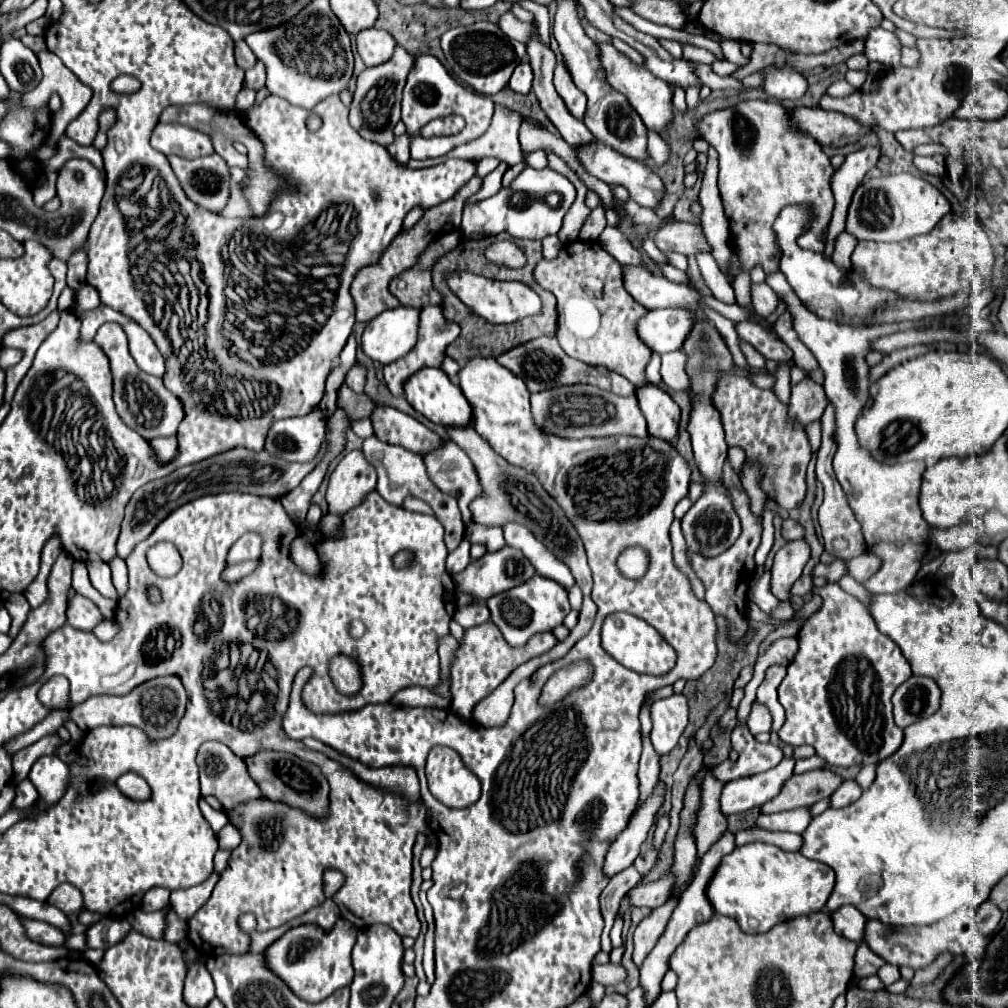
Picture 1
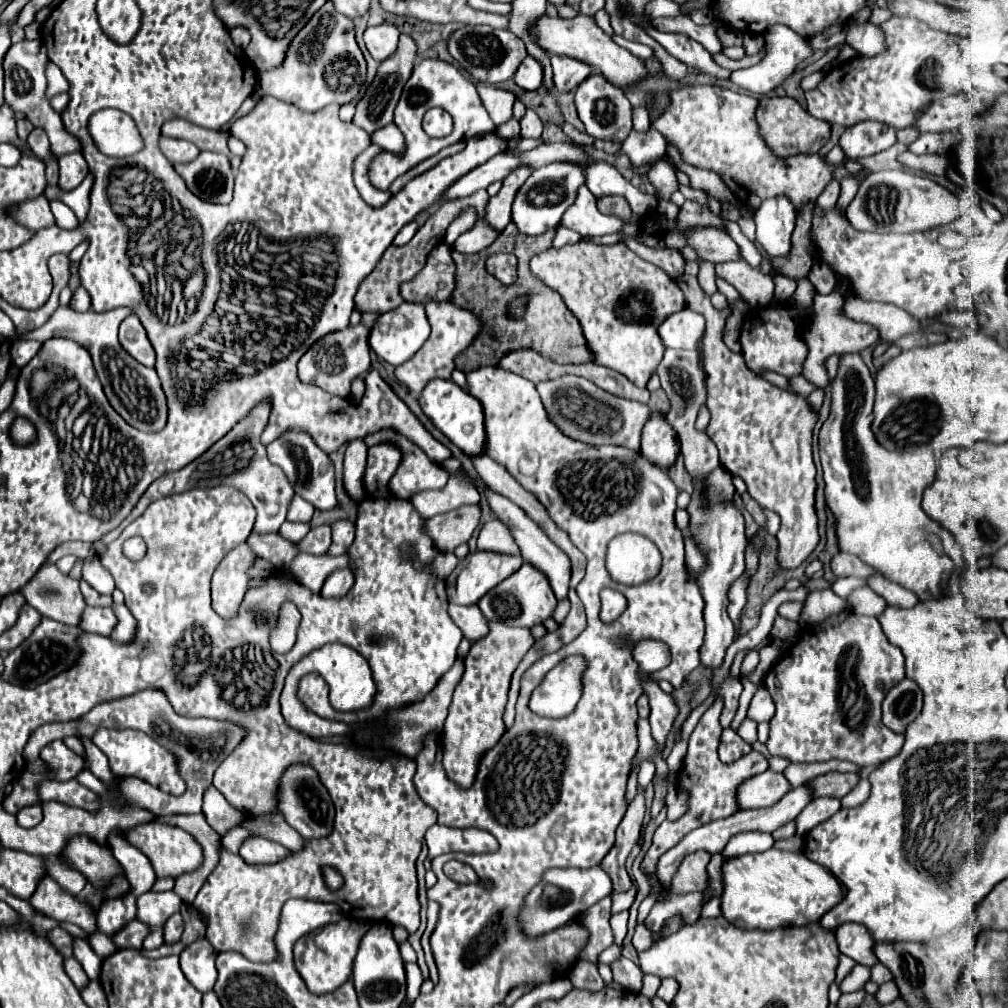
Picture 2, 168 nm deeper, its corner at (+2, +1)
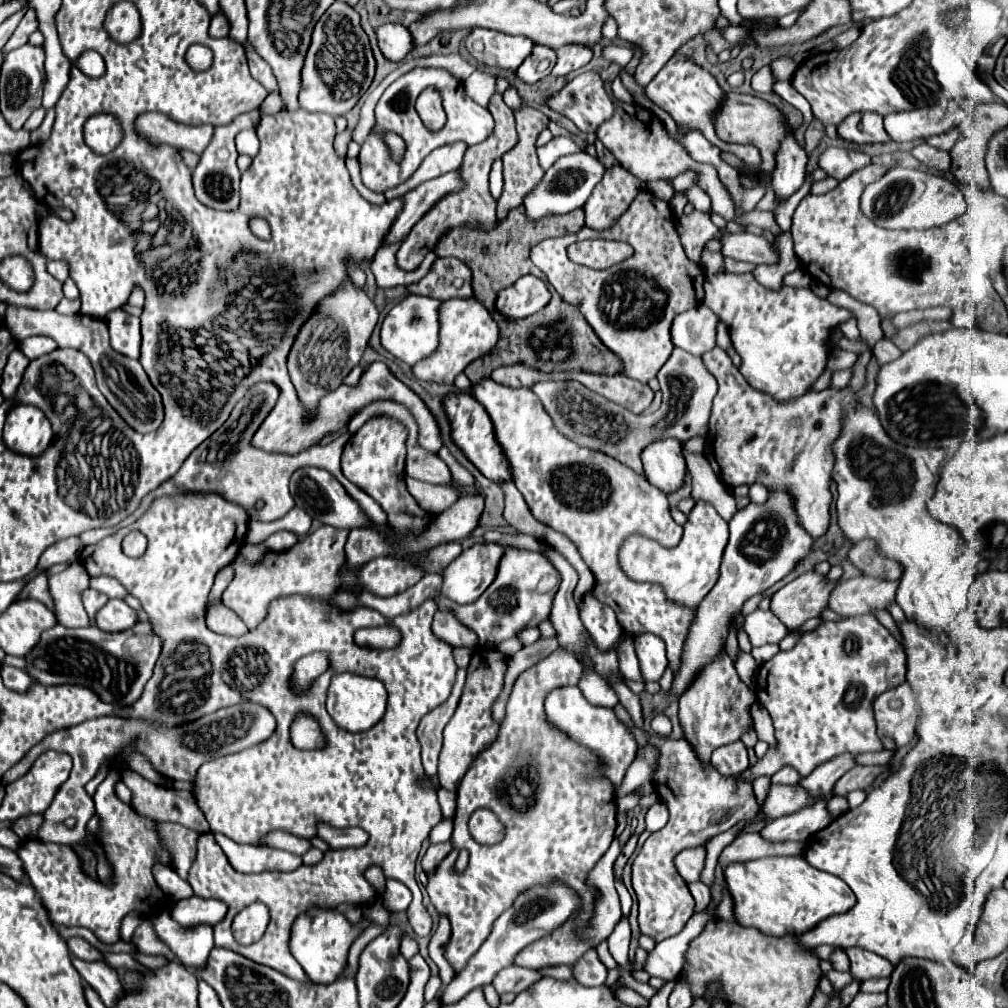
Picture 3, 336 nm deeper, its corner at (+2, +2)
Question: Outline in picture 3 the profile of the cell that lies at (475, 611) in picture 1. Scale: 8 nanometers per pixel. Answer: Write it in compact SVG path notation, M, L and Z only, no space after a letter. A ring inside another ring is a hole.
M436 611L432 629L434 629L434 635L438 635L438 639L442 639L444 643L452 647L476 647L478 645L478 637L474 635L474 631L458 623L456 617L448 611Z

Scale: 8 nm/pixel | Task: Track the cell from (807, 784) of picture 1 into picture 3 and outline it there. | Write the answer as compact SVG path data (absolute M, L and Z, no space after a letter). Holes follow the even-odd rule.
M856 765L846 775L842 775L834 785L834 795L848 795L854 789L870 787L878 775L888 771L888 765Z

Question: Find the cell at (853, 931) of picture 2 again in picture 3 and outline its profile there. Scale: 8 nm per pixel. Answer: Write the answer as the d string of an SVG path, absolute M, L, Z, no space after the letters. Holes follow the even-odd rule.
M858 947L846 949L846 955L850 957L850 975L860 983L868 979L888 977L894 969L888 959L880 959L880 955L874 955Z

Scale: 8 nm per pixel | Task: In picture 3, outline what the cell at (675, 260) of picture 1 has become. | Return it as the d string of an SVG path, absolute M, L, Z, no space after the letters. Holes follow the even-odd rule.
M698 210L679 217L676 230L686 255L696 263L706 241L712 240L718 233L718 227L710 221L710 215Z

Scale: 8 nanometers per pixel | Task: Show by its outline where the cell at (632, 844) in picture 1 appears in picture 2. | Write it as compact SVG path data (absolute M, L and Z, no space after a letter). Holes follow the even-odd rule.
M594 866L588 870L580 868L552 868L544 872L544 878L532 888L526 896L526 904L520 914L522 928L528 936L546 934L558 926L564 926L570 918L576 918L586 908L606 898L612 892L612 878L602 872L602 866Z

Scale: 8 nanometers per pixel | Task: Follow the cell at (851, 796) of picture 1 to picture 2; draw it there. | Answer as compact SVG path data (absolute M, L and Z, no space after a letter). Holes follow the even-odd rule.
M814 798L798 816L796 816L796 834L804 836L816 824L828 820L842 808L838 798Z

